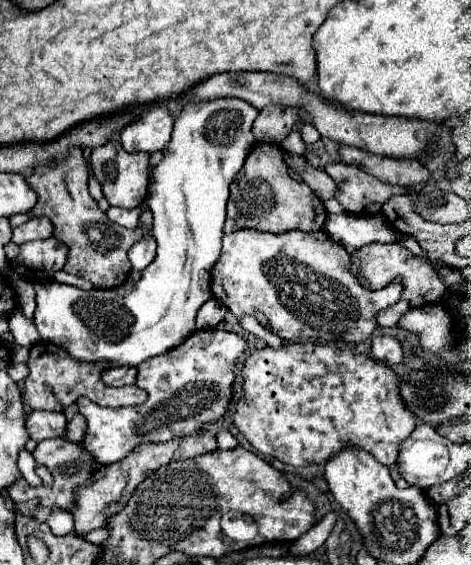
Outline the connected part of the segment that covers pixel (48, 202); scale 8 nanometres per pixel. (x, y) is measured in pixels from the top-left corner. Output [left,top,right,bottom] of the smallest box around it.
[25,150,143,288]

